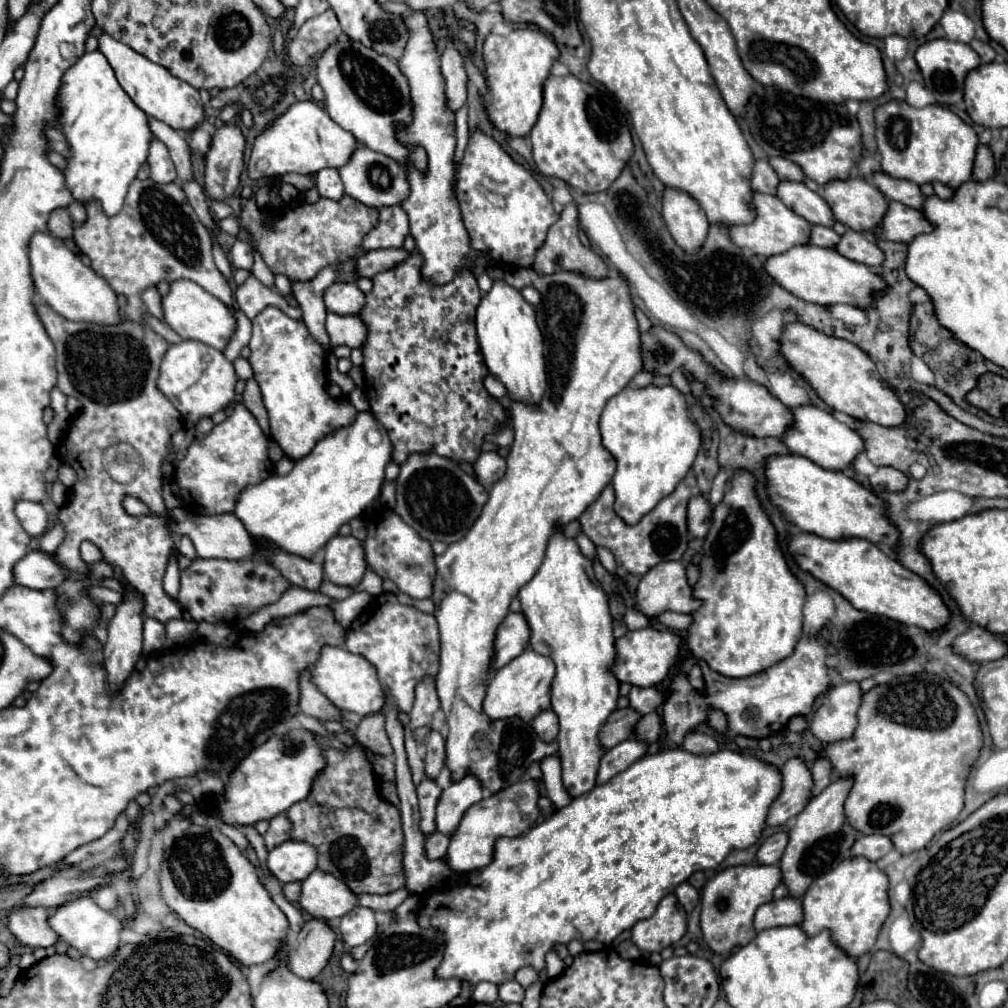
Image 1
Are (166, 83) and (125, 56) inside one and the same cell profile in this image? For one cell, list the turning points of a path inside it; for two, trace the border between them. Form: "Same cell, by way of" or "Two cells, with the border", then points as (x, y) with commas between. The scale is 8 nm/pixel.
Same cell, by way of (153, 85), (132, 76)

